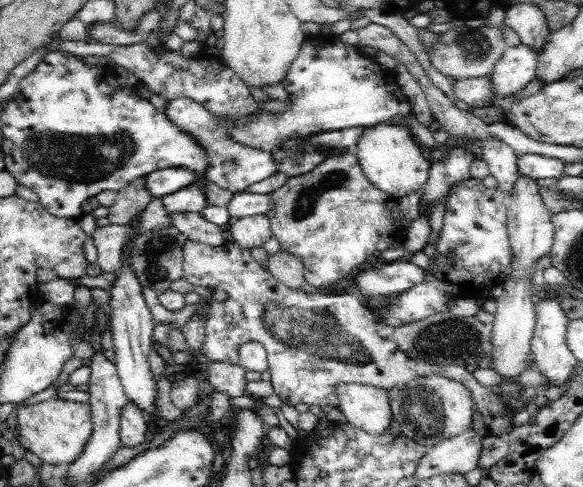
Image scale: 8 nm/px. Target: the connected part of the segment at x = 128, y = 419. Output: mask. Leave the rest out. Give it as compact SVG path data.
M129 402L123 406L120 423L121 447L135 447L146 441L148 424L144 414L135 404Z

